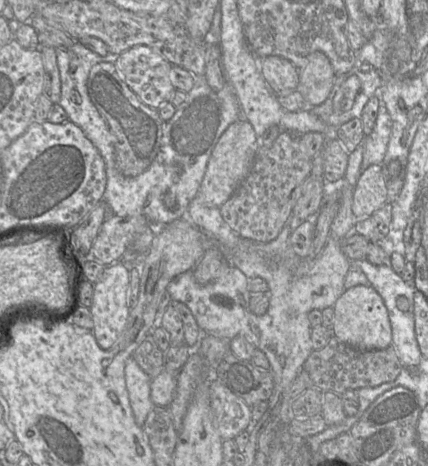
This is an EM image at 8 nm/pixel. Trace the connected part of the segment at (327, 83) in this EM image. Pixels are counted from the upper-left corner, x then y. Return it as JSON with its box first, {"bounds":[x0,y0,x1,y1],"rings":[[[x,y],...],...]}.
{"bounds":[298,51,335,107],"rings":[[[315,51],[308,56],[306,66],[299,70],[298,86],[308,107],[315,107],[325,102],[335,78],[332,65],[323,52]]]}

